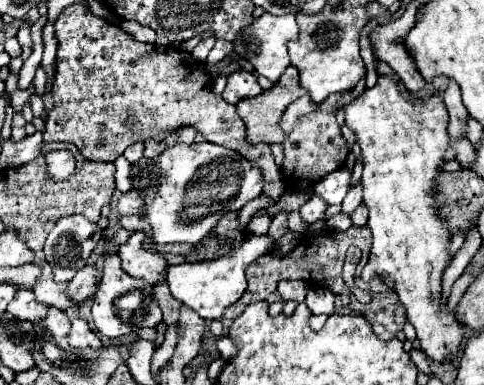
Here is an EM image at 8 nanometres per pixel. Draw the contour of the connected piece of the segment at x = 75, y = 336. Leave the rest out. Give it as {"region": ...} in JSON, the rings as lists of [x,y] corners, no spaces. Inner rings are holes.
{"region":[[[73,319],[71,321],[71,331],[67,335],[67,341],[69,341],[71,347],[93,347],[93,349],[99,349],[103,345],[99,335],[95,335],[83,319]]]}

